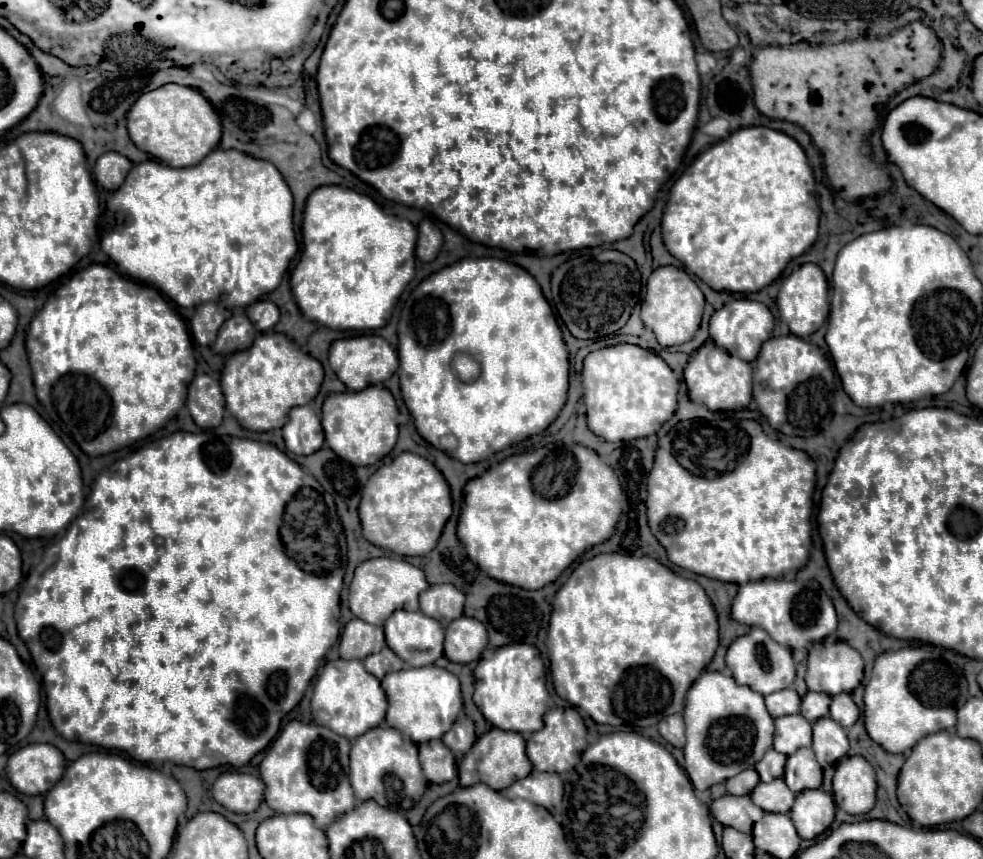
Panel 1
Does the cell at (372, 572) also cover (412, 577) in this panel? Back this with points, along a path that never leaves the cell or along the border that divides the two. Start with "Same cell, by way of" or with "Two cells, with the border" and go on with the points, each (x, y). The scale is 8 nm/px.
Same cell, by way of (392, 575)

